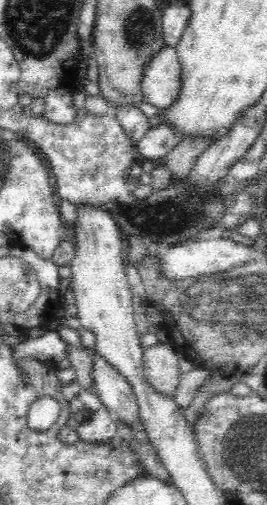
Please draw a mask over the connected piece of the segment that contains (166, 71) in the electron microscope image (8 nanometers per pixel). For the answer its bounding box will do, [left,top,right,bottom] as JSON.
[142,46,182,112]

